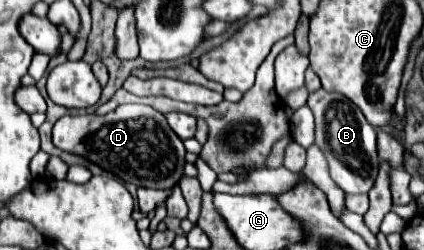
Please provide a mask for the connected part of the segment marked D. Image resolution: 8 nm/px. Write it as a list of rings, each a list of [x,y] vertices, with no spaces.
[[[124,104],[104,116],[64,116],[54,124],[52,138],[60,150],[84,156],[116,178],[144,188],[176,186],[186,164],[184,144],[172,132],[164,114],[144,104]]]

